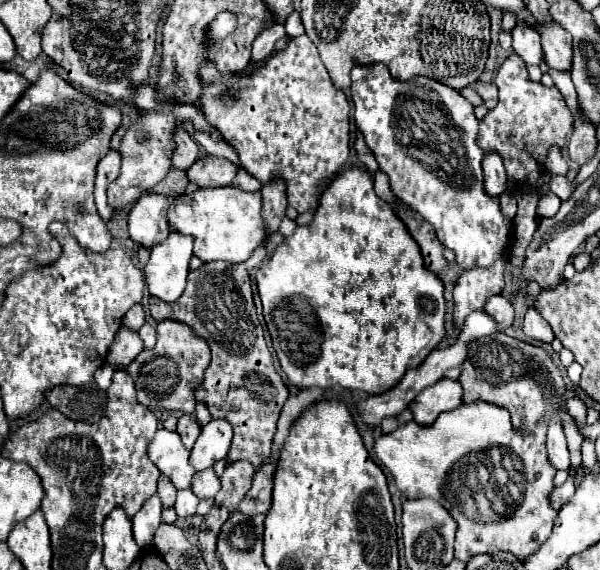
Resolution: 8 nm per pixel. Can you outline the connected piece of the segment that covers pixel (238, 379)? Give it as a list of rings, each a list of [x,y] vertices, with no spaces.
[[[258,249],[248,261],[236,265],[226,261],[204,263],[188,275],[186,291],[180,295],[178,303],[168,305],[150,297],[150,315],[154,321],[176,319],[192,325],[194,331],[210,345],[212,361],[204,373],[202,385],[196,389],[196,401],[202,401],[208,407],[212,419],[226,419],[232,425],[234,437],[226,455],[228,463],[246,459],[254,467],[262,465],[270,457],[276,421],[290,395],[286,381],[274,369],[252,301],[250,269],[262,261],[264,249]]]

